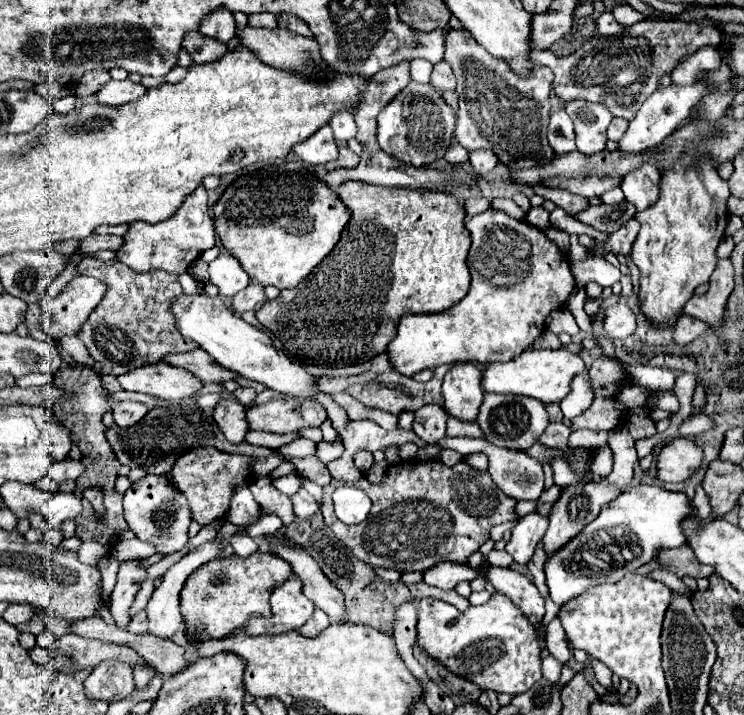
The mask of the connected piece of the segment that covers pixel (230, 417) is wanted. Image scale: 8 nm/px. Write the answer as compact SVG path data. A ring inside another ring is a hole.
M226 400L214 410L214 420L228 442L240 444L244 442L244 436L248 432L248 422L244 420L246 410L236 400Z

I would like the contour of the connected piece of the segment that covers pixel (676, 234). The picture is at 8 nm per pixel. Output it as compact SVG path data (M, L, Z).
M684 152L672 168L660 172L658 200L636 214L640 232L630 256L642 274L638 298L642 302L642 312L652 324L674 328L682 306L694 294L694 288L708 282L716 268L716 248L728 222L728 198L728 182L718 176L706 154L704 160L696 160L696 154Z

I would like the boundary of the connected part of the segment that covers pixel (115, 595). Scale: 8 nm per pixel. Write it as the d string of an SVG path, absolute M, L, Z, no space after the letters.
M138 560L122 562L118 572L118 582L112 590L110 600L110 614L116 628L128 628L130 624L130 606L134 602L136 592L140 590L140 584L148 578L146 568L140 566Z

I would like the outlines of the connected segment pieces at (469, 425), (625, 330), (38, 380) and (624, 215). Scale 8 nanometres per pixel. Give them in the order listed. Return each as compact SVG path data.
M450 416L450 418L448 418L446 436L448 436L448 438L454 438L454 436L474 436L474 438L480 438L480 428L476 428L474 422L464 422L464 420L460 420L460 418Z
M620 302L606 308L604 330L606 330L606 336L610 338L626 338L636 330L636 316L628 308L628 304Z
M36 372L36 374L26 374L26 376L18 378L18 380L16 380L16 386L22 386L22 388L28 388L28 386L44 386L44 384L48 384L50 380L52 380L52 378L50 378L48 374Z
M622 200L620 204L612 204L612 206L608 204L590 206L588 210L580 212L580 216L574 218L602 232L614 232L616 228L620 228L620 224L626 224L634 214L636 214L636 206L630 204L628 200Z

